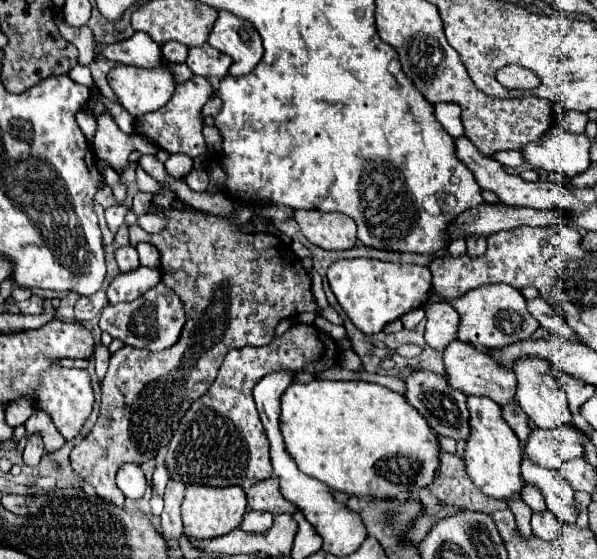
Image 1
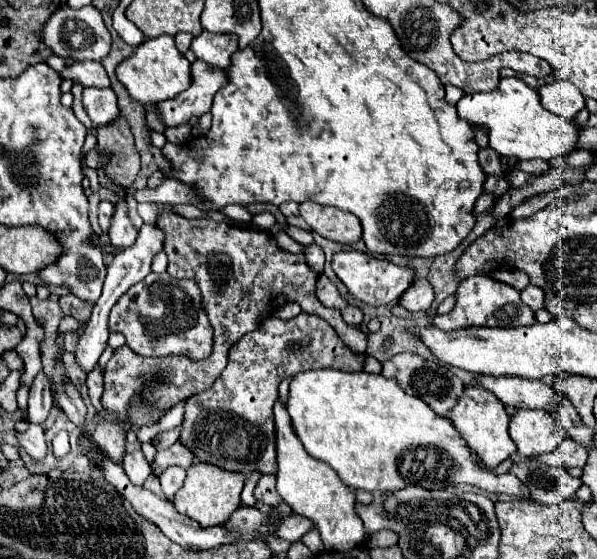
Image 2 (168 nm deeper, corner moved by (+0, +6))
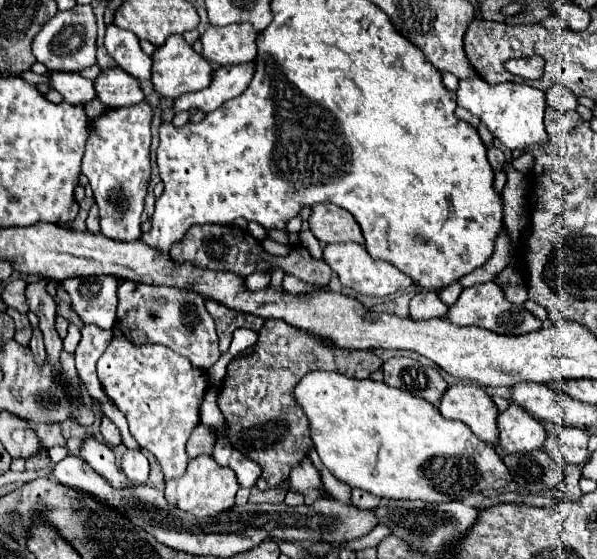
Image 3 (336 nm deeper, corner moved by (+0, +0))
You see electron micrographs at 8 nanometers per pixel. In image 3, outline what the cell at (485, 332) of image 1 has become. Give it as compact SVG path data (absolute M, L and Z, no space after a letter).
M485 282L485 284L475 284L471 288L465 288L461 292L459 300L449 308L447 318L453 324L461 324L461 326L473 324L473 326L481 326L481 328L487 328L495 334L505 334L505 336L521 336L521 334L541 330L541 320L537 320L523 306L513 306L511 302L507 302L501 294L499 284L495 284L495 282Z

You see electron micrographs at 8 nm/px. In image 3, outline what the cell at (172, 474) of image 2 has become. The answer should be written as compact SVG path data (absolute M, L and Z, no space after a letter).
M113 334L107 350L97 360L97 374L109 398L125 412L131 436L159 460L165 480L185 474L189 462L185 444L201 420L201 402L209 388L207 370L193 366L167 346L135 346L127 336Z

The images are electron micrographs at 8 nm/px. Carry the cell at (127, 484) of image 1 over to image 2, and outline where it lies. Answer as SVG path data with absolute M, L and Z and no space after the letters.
M133 450L133 452L127 452L125 458L123 458L123 470L127 474L127 478L135 484L135 486L141 486L147 476L151 474L151 468L143 456L141 450Z

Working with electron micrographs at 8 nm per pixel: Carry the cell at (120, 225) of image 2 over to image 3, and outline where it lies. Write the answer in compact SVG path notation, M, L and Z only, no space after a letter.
M141 100L139 104L133 104L133 106L109 108L101 116L89 120L89 138L85 144L81 172L89 178L89 184L93 188L93 196L99 206L101 234L105 234L107 238L121 238L125 242L131 242L133 238L141 238L141 228L139 228L141 212L143 212L147 186L151 180L151 160L149 160L151 116L153 116L153 106L147 100Z

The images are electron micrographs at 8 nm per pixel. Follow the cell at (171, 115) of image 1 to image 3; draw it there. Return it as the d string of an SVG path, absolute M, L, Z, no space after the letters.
M255 62L217 68L211 86L199 92L183 94L181 98L175 100L175 114L183 110L195 110L195 108L199 108L205 114L217 110L223 102L237 98L251 84L253 74L255 74Z

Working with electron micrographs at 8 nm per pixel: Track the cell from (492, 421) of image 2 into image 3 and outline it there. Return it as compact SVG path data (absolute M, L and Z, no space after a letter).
M475 384L449 386L439 402L439 412L449 420L465 422L477 438L497 446L497 408Z

